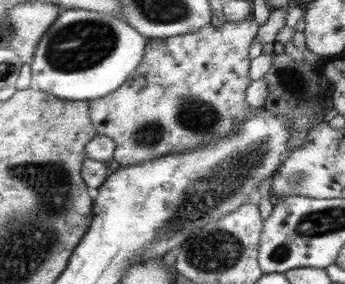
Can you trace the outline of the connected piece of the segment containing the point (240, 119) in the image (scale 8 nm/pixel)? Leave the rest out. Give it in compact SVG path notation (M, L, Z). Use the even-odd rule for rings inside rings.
M250 17L238 23L224 22L220 28L208 24L198 31L184 35L146 39L143 59L139 61L135 71L114 92L87 101L94 130L99 136L108 137L115 143L112 160L118 162L120 167L128 167L127 165L180 153L186 147L220 141L220 137L238 133L251 116L251 107L246 100L247 85L251 83L250 77L246 77L246 57L256 29L258 25Z

